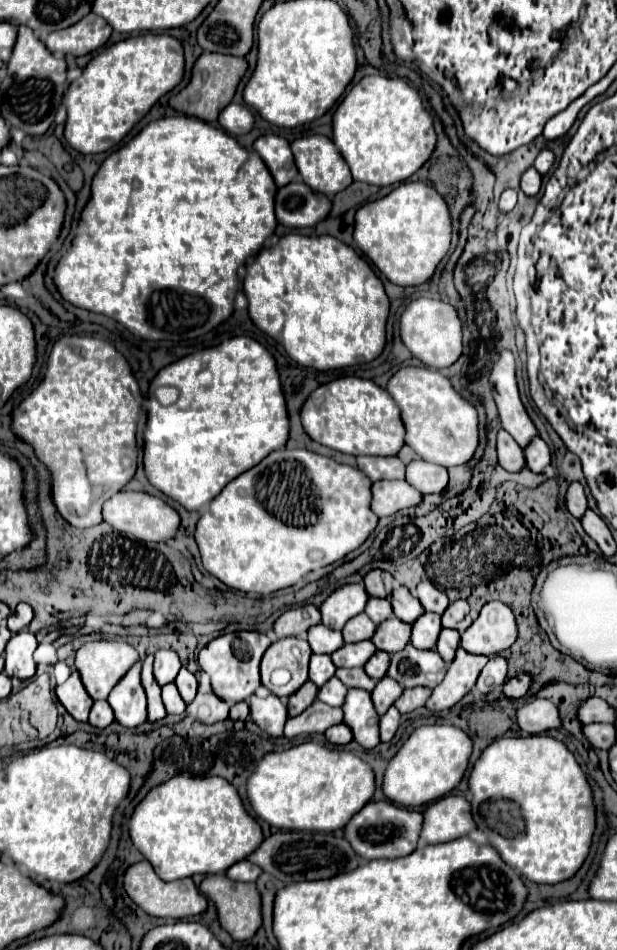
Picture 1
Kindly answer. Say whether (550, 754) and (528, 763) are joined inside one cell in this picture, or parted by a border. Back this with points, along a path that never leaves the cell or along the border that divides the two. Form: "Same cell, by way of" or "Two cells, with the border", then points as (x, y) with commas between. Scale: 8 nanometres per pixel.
Same cell, by way of (539, 762)

